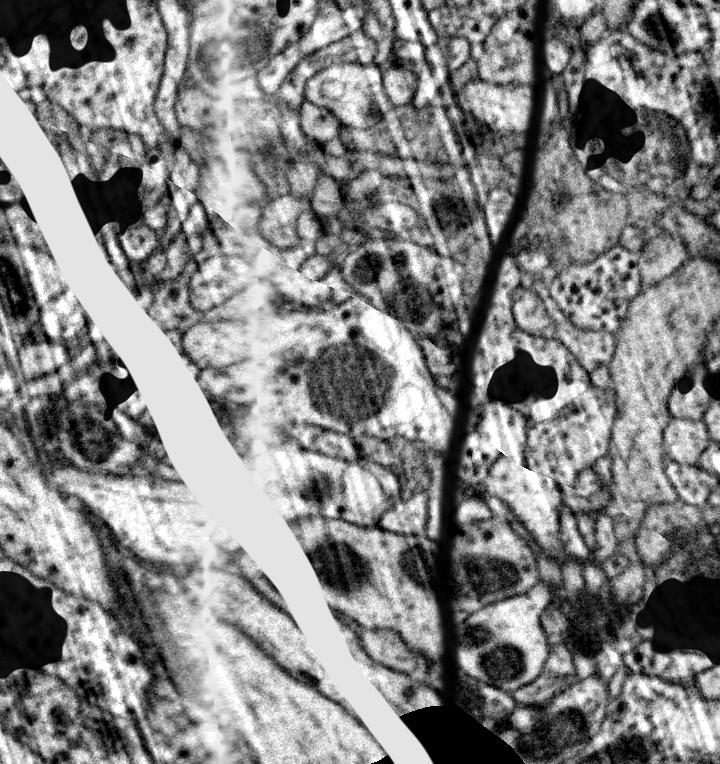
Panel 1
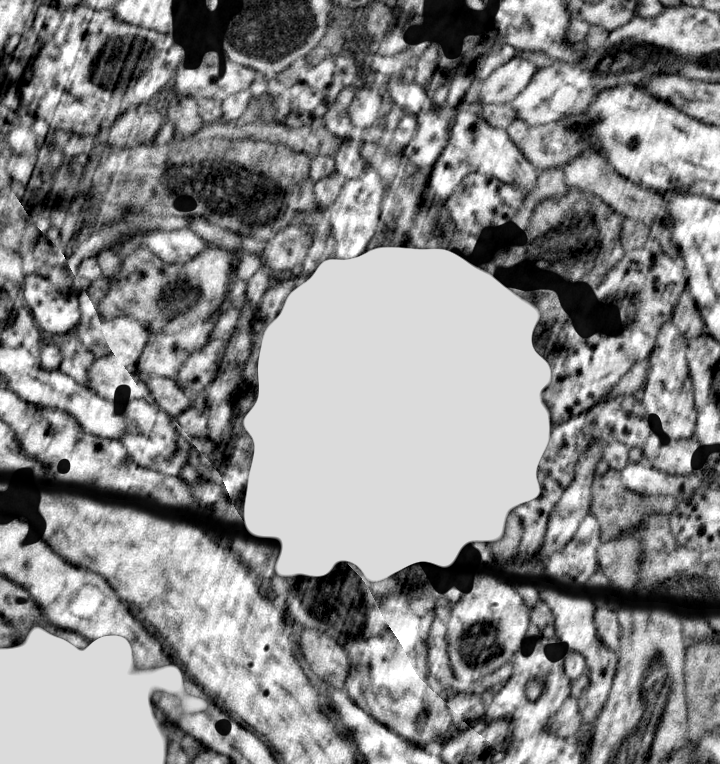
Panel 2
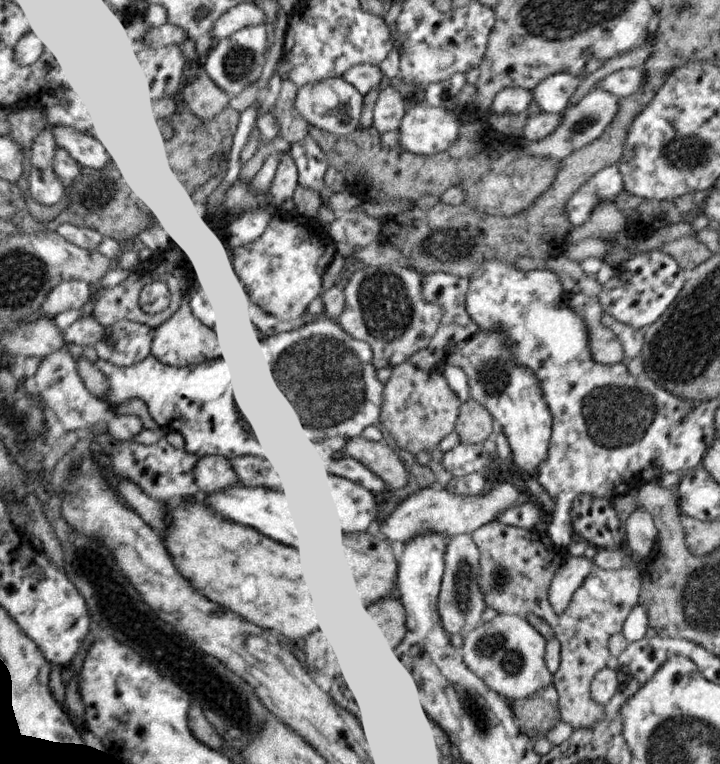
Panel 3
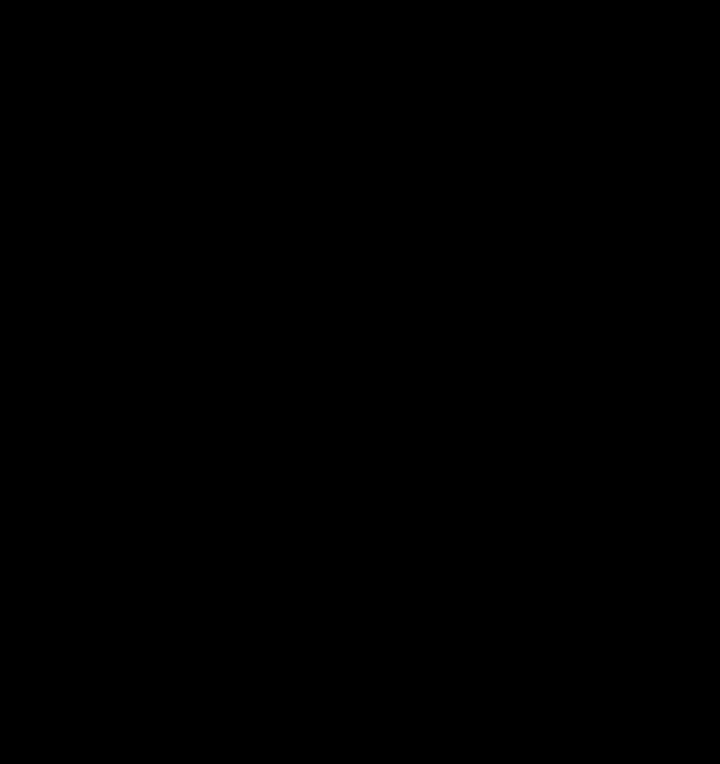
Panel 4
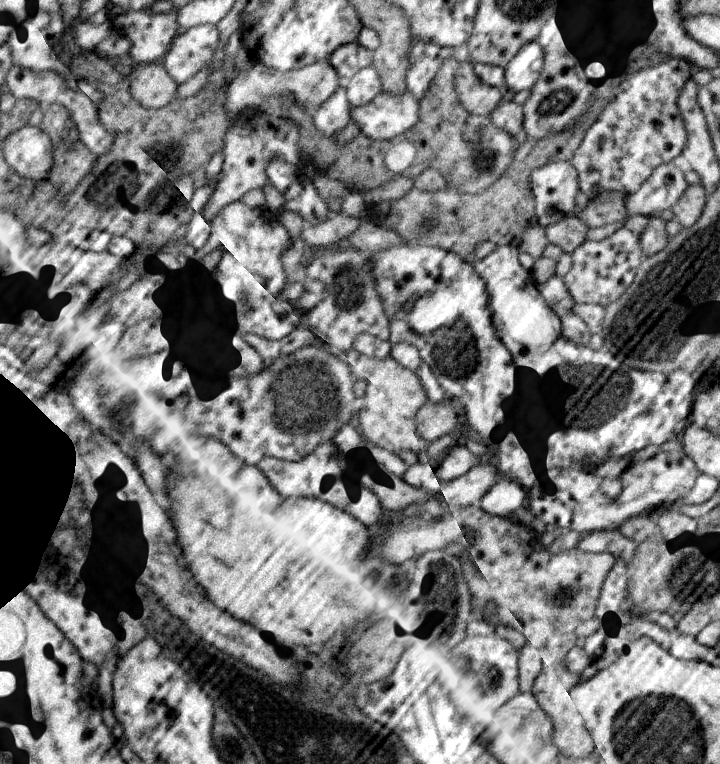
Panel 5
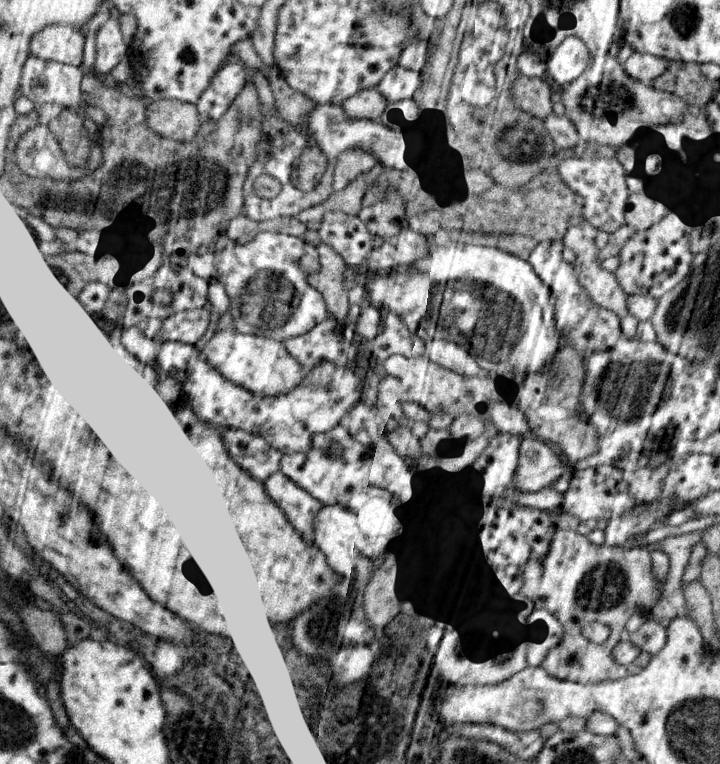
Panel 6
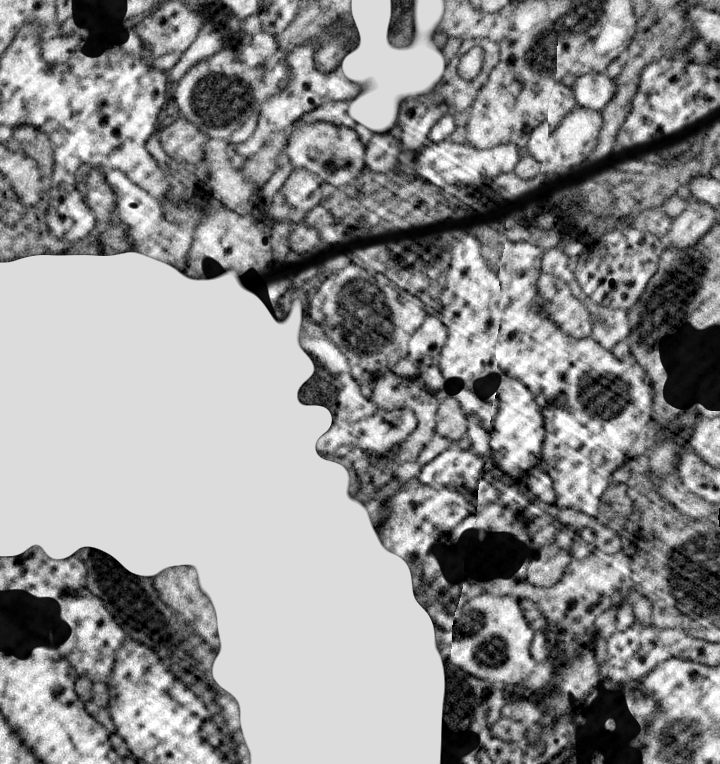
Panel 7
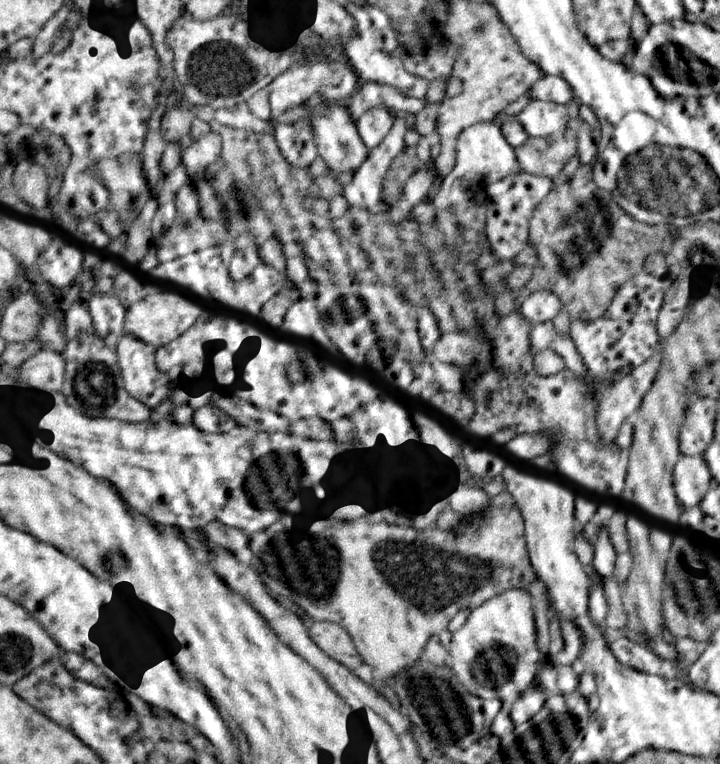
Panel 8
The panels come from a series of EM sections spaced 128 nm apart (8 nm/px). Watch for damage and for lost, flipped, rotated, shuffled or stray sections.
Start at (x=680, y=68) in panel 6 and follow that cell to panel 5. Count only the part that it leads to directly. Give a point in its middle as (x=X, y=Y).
(x=502, y=214)

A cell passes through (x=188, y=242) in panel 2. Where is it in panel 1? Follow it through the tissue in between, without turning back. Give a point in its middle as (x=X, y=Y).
(x=306, y=285)

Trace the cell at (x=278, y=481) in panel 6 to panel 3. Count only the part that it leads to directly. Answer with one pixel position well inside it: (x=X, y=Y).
(x=214, y=475)

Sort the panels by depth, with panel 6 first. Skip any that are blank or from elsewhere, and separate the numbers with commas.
6, 5, 3, 7, 1, 8, 2

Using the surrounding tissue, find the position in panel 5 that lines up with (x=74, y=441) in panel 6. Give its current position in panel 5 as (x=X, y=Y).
(x=130, y=430)

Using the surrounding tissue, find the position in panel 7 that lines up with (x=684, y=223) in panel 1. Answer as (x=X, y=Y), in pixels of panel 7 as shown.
(x=707, y=206)

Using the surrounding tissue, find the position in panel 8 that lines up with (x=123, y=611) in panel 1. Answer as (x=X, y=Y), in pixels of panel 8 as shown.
(x=125, y=574)

